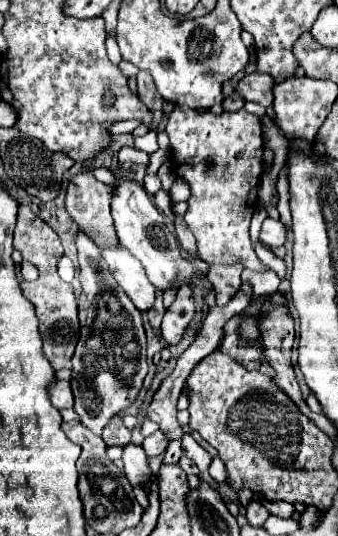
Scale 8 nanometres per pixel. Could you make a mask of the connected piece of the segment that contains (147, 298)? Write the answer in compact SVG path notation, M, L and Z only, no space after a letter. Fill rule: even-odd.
M121 245L113 249L103 249L103 259L109 263L111 275L119 283L119 287L127 293L127 297L133 301L133 305L141 311L147 313L153 309L155 303L155 287L151 287L151 281L147 279L143 265Z

